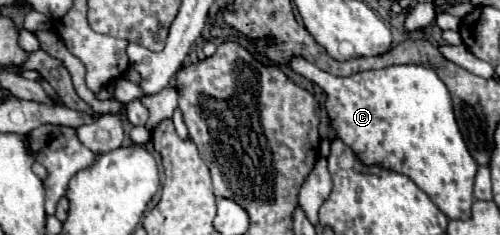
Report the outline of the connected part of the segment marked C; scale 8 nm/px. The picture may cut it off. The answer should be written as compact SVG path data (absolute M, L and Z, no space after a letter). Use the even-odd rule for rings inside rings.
M314 64L298 66L298 74L316 82L328 96L326 110L332 118L334 136L344 140L354 152L360 156L364 164L378 164L382 168L394 170L398 174L408 176L420 190L428 194L428 198L448 216L448 218L468 218L470 208L474 204L474 176L478 170L478 164L474 164L474 158L470 156L462 134L458 130L458 124L454 120L452 112L452 98L446 88L446 84L436 76L434 70L424 70L422 66L388 66L382 70L368 70L368 72L356 72L346 78L332 76L328 72L322 72Z

